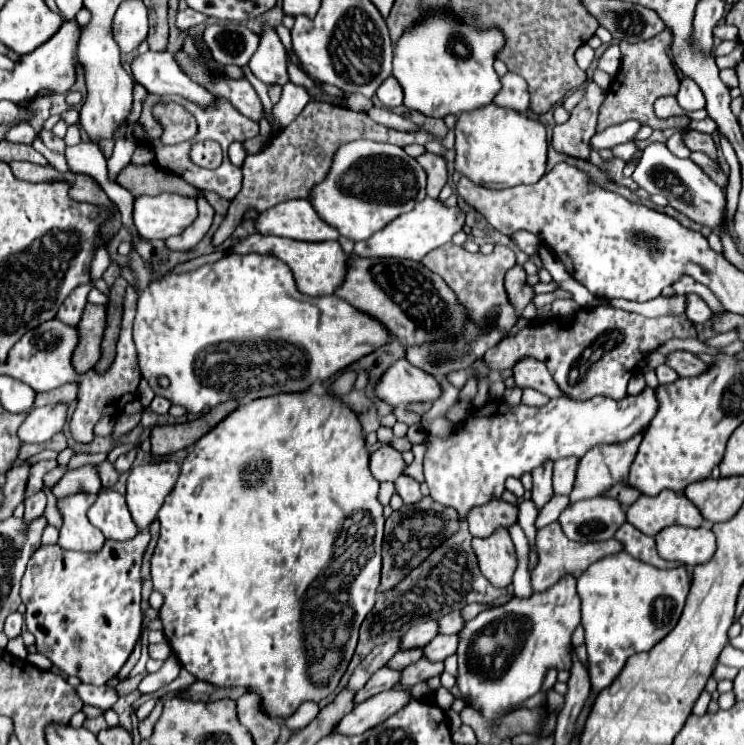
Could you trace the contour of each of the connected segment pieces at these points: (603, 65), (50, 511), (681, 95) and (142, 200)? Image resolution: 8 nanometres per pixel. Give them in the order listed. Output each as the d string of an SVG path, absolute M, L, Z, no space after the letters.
M612 43L612 45L604 51L604 55L602 55L600 61L598 61L598 69L606 71L606 73L610 73L610 75L616 75L616 73L618 73L618 69L620 69L620 49L618 49L616 43Z
M44 485L42 490L46 493L47 496L47 505L43 515L46 517L48 524L60 529L63 524L63 519L57 509L57 499L52 494L51 489L48 488L46 485Z
M688 77L680 81L680 91L678 91L676 97L678 97L680 107L682 107L686 113L692 113L692 111L704 109L704 105L706 105L700 87L698 87L694 81L690 81Z
M178 193L140 195L134 201L134 225L148 241L180 235L196 221L196 213L196 199Z

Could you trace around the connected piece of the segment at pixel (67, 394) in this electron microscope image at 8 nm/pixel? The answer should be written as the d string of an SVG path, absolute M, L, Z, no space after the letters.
M66 383L54 391L48 391L48 393L38 393L36 395L36 407L40 405L48 405L48 403L60 403L60 401L74 401L78 395L78 383Z

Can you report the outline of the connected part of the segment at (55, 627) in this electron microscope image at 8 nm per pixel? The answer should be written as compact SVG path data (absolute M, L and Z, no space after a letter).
M140 531L130 541L106 541L98 553L66 551L60 545L40 547L28 561L26 573L22 577L22 603L26 605L26 625L36 637L36 649L44 657L50 657L52 665L60 667L66 675L76 675L82 683L104 685L118 675L126 659L130 657L140 633L142 633L142 613L140 613L140 591L142 591L142 557L150 543L148 531Z

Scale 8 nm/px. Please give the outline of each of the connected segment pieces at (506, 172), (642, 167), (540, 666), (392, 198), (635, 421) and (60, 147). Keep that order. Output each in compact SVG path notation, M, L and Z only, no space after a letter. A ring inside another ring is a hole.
M494 103L470 111L460 113L456 127L456 161L454 169L466 175L470 181L482 187L516 187L516 185L532 185L546 171L546 129L540 121L526 117L524 113L502 109Z
M654 141L654 143L646 145L644 155L632 173L632 179L646 193L664 195L674 209L682 211L684 215L688 215L690 219L694 219L696 223L700 223L704 227L718 229L724 221L724 209L726 209L724 189L720 185L716 185L694 161L678 159L676 155L672 155L670 149L666 147L666 143Z
M562 575L550 589L542 593L532 593L530 597L512 597L504 605L494 605L478 613L472 621L466 621L458 633L458 689L462 697L468 701L472 709L476 709L484 719L496 723L498 719L506 717L514 707L520 707L526 699L536 695L542 689L548 669L570 669L572 665L572 633L580 625L580 597L576 593L576 579L574 575ZM482 635L496 637L496 649L488 655L472 653L472 645Z
M350 141L342 145L328 177L312 189L310 203L318 215L334 225L342 237L362 241L384 229L390 221L408 213L426 197L426 173L402 147L378 141Z
M650 387L618 401L610 397L594 397L578 403L558 397L550 399L544 407L528 407L522 403L518 407L508 407L502 399L490 401L470 413L448 439L428 435L430 445L424 457L424 479L430 497L442 505L454 507L464 519L472 507L484 505L492 497L500 497L508 477L520 477L542 465L546 459L580 459L594 445L628 441L646 429L656 409L658 401Z
M50 131L42 133L42 141L44 141L44 145L46 145L50 151L56 151L56 153L64 153L64 149L66 149L64 139L56 137L56 135L54 135L54 133L50 133Z

